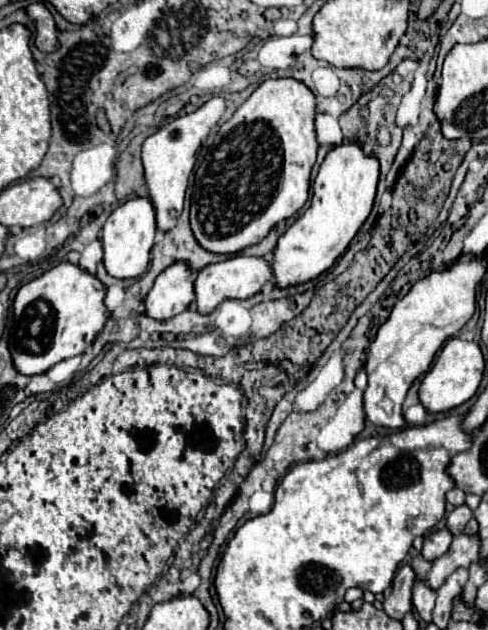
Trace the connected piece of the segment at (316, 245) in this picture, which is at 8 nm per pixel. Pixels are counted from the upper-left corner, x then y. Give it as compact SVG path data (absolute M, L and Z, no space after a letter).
M358 140L342 142L326 154L314 180L310 208L296 218L296 222L284 232L284 236L280 236L278 246L274 248L272 268L278 286L294 286L314 280L328 270L340 254L344 254L350 240L356 236L372 210L378 174L380 162L376 156L366 154Z

